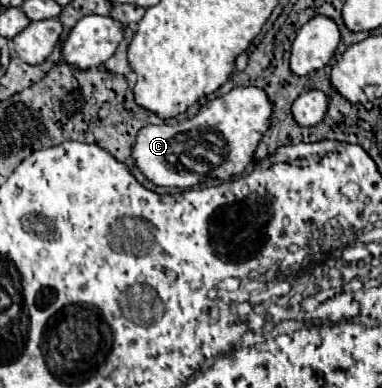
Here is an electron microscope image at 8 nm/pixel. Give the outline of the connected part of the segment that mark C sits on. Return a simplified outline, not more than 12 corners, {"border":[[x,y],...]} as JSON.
{"border":[[234,87],[192,119],[146,125],[140,173],[190,189],[246,169],[270,125],[262,89]]}

